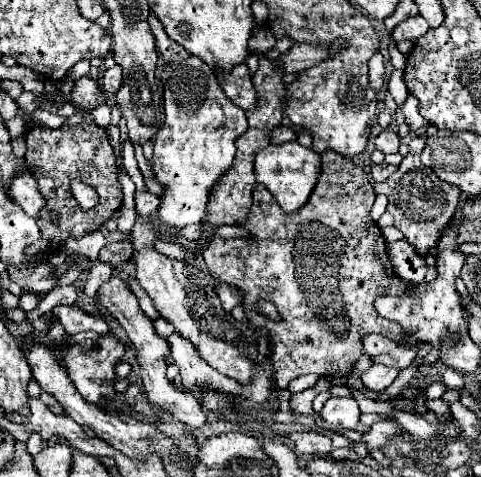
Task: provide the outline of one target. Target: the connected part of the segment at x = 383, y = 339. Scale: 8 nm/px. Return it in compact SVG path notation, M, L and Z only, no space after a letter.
M369 334L369 336L365 336L363 344L365 344L365 352L369 356L379 356L379 354L391 352L391 348L399 346L395 340L389 340L387 336L381 336L381 334Z

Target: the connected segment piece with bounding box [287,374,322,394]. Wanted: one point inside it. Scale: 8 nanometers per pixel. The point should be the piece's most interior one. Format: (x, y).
(301, 383)

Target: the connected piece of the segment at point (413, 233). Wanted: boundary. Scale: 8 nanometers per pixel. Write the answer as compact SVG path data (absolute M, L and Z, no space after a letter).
M409 150L399 168L381 184L373 184L375 194L385 194L389 198L387 210L395 218L395 228L405 234L405 240L413 244L419 256L429 256L429 250L437 246L443 228L449 224L457 202L459 202L459 188L439 180L431 168L423 166L419 160L421 150Z

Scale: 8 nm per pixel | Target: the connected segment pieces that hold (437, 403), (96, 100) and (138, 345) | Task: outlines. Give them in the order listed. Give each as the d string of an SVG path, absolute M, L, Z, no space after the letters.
M427 399L425 400L427 408L429 410L435 410L437 416L439 416L439 422L447 422L451 418L451 412L449 412L449 404L442 399Z
M87 76L75 80L75 86L71 90L71 104L79 108L97 108L107 102L107 96L99 92L99 84Z
M113 274L105 284L101 284L101 288L97 290L99 302L101 306L105 306L113 318L117 318L117 322L125 328L135 352L137 352L137 364L139 364L139 376L143 380L143 388L147 392L147 398L153 406L159 406L161 410L165 410L167 414L171 414L175 420L187 424L187 426L209 426L207 416L199 404L199 400L195 398L193 392L179 392L175 388L175 384L167 378L167 354L169 354L169 342L167 338L159 336L155 330L155 322L141 310L139 306L139 298L127 288L127 282L123 278L119 278L117 274Z

